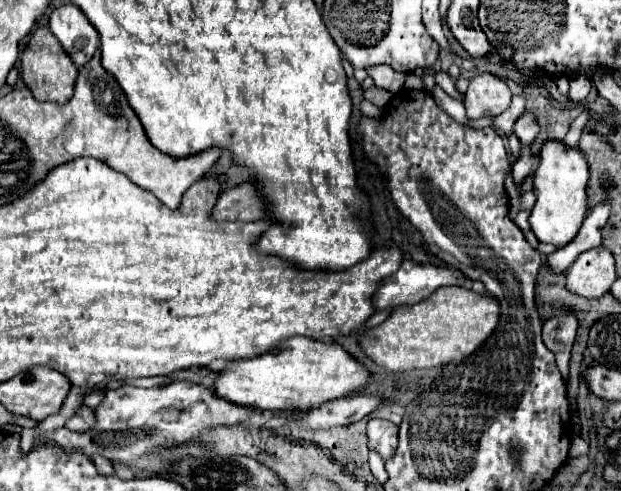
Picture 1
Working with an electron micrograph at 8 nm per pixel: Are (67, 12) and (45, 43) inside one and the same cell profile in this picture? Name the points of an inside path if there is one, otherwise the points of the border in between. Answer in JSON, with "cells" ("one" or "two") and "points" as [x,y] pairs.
{"cells":"two","points":[[48,27],[52,35],[61,43],[65,52],[67,52],[79,69]]}

